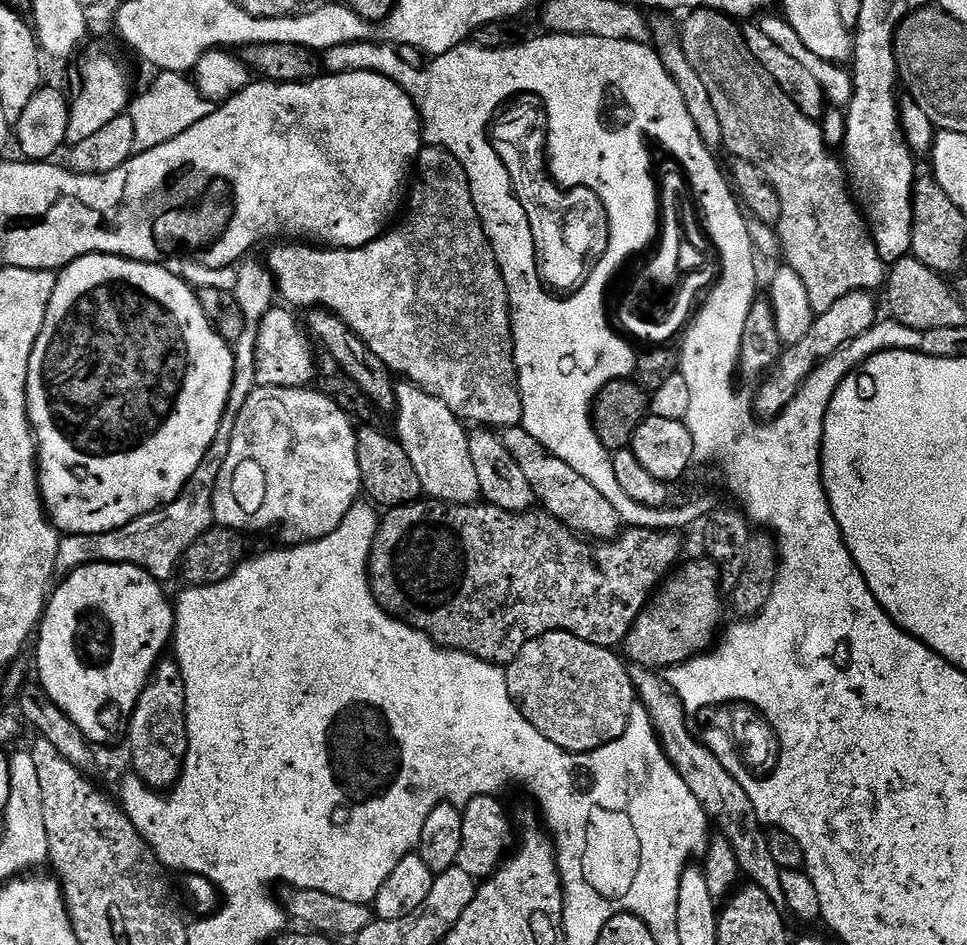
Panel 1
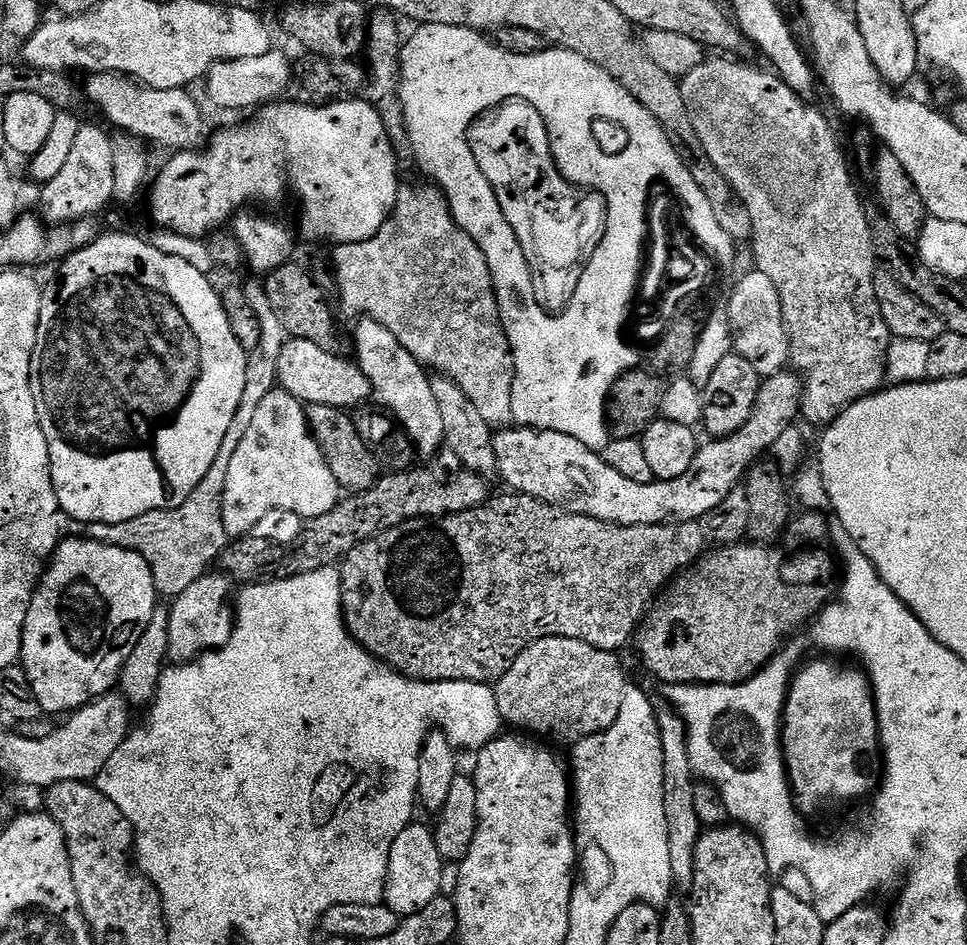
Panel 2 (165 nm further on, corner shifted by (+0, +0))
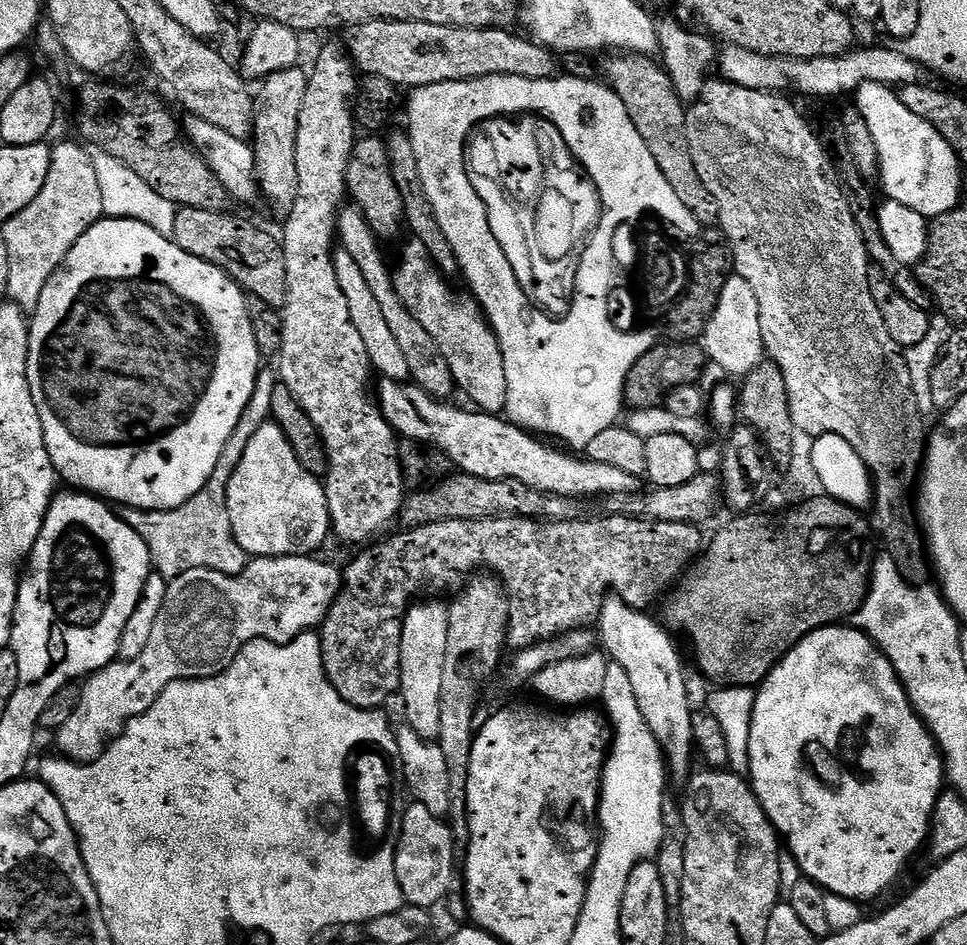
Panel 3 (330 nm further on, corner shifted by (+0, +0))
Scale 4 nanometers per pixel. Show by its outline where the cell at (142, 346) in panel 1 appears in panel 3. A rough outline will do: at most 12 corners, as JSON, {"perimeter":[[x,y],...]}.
{"perimeter":[[90,226],[28,329],[57,477],[165,512],[256,380],[244,289]]}

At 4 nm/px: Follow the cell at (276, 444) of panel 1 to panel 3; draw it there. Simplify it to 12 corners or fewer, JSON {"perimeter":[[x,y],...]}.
{"perimeter":[[258,426],[230,478],[234,538],[252,558],[330,540],[323,483],[286,434]]}

